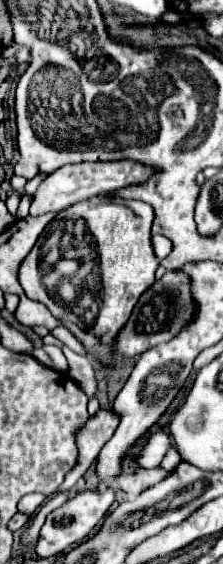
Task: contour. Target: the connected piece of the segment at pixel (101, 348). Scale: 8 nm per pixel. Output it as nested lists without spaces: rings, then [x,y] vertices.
[[[95,195],[87,201],[79,201],[65,211],[59,213],[63,219],[79,219],[83,217],[87,221],[87,229],[93,237],[93,241],[99,247],[99,267],[101,267],[101,305],[99,315],[93,323],[93,327],[77,327],[73,319],[67,319],[67,311],[61,311],[61,305],[57,305],[43,281],[41,281],[40,248],[42,243],[36,243],[25,261],[19,267],[19,283],[29,299],[41,301],[49,307],[49,311],[83,343],[89,357],[93,357],[103,367],[115,365],[115,337],[119,335],[119,329],[123,329],[123,323],[131,317],[131,311],[143,291],[147,291],[155,281],[155,271],[159,267],[159,259],[153,253],[151,243],[151,223],[153,223],[153,209],[142,201],[125,200],[119,203],[107,195]]]

